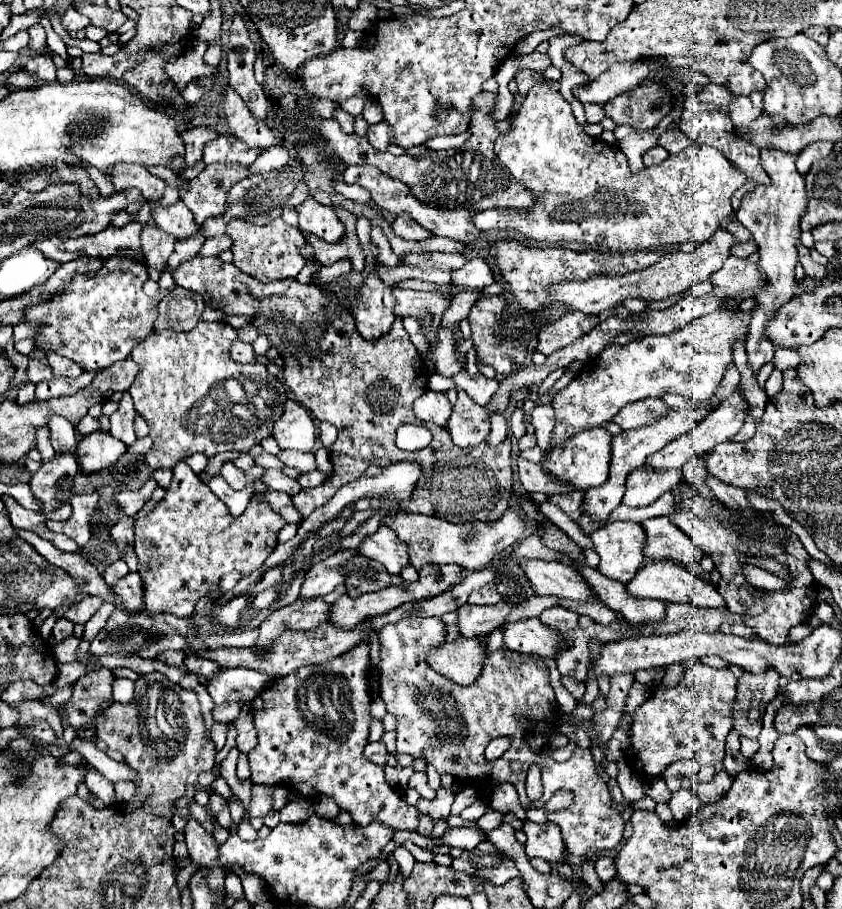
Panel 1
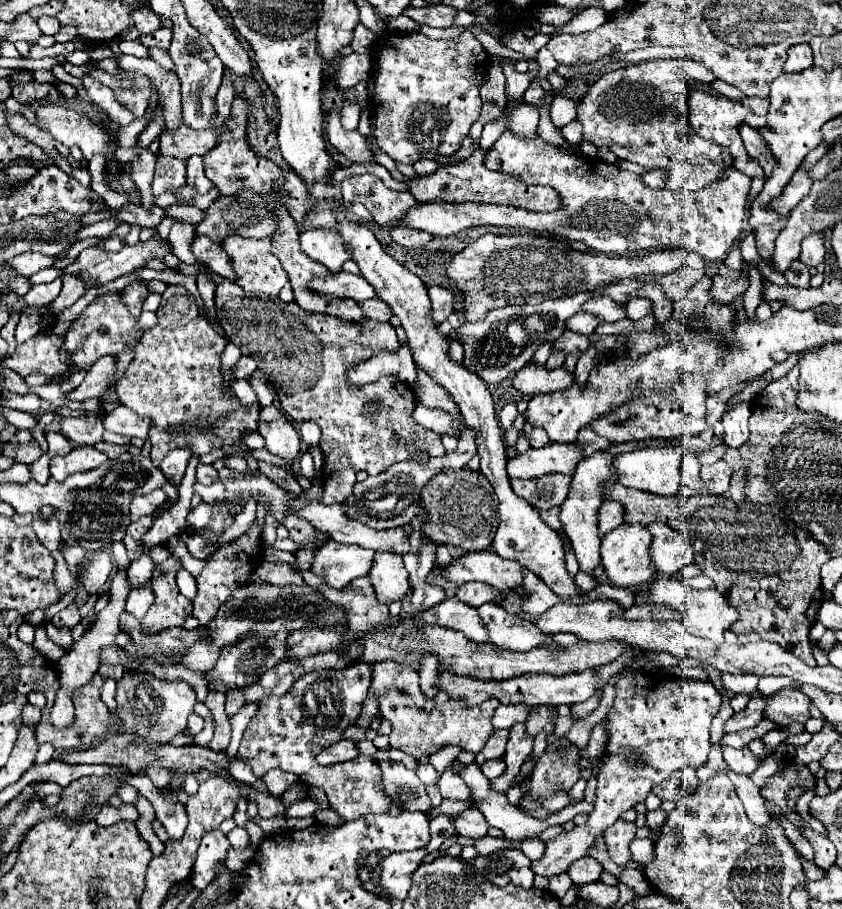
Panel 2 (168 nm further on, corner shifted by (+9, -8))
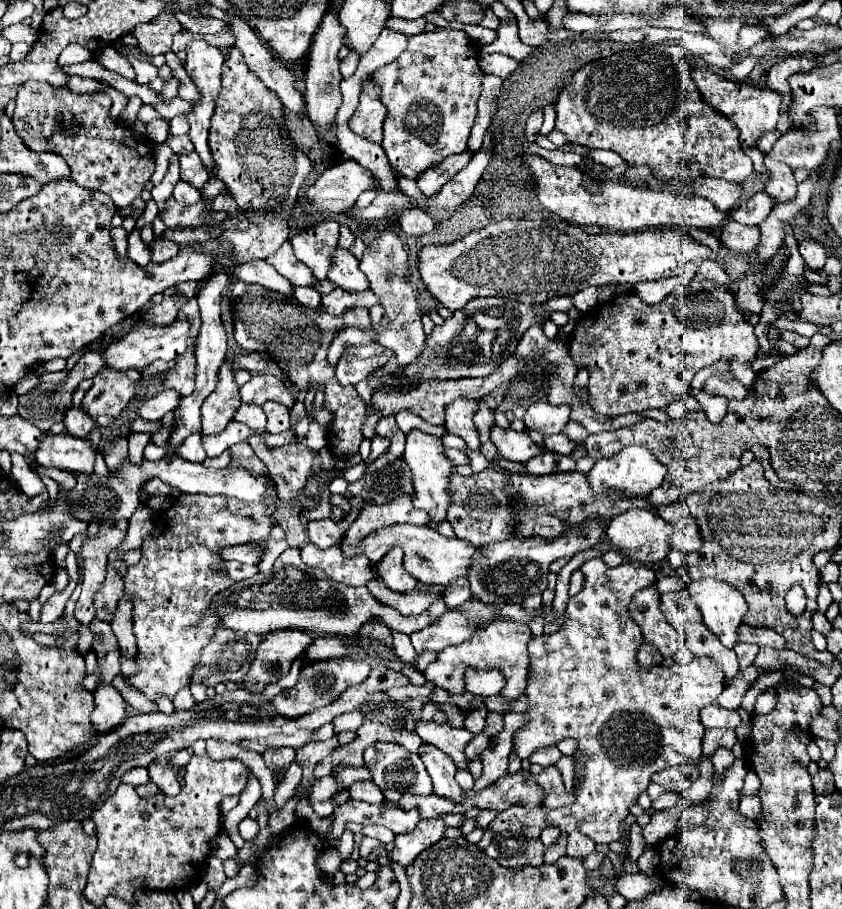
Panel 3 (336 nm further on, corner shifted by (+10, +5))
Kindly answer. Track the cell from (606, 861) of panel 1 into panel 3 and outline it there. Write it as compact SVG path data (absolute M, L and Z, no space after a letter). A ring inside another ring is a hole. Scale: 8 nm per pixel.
M570 833L568 845L566 845L566 855L568 857L582 859L582 857L594 853L594 851L596 851L596 843L590 837L586 837L582 833Z

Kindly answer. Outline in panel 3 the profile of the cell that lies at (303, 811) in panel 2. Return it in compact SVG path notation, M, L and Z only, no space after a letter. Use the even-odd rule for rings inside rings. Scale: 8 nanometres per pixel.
M346 767L342 773L338 773L338 777L336 777L336 785L338 785L338 791L342 791L342 789L348 789L354 781L364 781L364 779L372 779L370 777L370 771L366 769L366 767L362 767L362 769L354 769L354 767Z

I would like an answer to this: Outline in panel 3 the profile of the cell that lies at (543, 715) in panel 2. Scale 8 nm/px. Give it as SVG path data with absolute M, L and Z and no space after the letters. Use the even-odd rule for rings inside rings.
M600 557L584 561L580 571L584 573L584 587L578 595L570 597L562 629L552 635L534 635L528 643L532 661L532 677L526 687L528 723L514 731L513 746L519 758L523 759L529 758L540 747L555 745L565 738L574 738L578 741L578 749L586 751L586 775L582 779L580 793L576 791L576 801L572 805L554 811L546 809L544 805L532 811L520 805L510 807L508 811L498 813L498 817L490 823L490 829L494 833L510 829L530 839L540 839L540 833L546 827L554 825L566 835L580 831L588 837L600 837L600 843L620 841L622 821L628 815L628 807L638 801L640 793L646 791L652 773L670 765L698 763L702 755L704 725L700 721L700 711L706 705L718 703L724 673L708 657L694 657L688 665L652 665L642 673L636 659L642 633L628 615L628 603L632 601L634 593L654 585L656 575L648 567L632 561L610 569Z

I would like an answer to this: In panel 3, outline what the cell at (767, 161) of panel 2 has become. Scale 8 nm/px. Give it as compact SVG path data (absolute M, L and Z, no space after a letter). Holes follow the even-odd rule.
M764 153L764 165L770 171L770 181L766 181L766 193L770 193L776 203L786 203L796 195L796 181L792 175L792 169L788 165L782 165L780 161L770 159L768 153Z

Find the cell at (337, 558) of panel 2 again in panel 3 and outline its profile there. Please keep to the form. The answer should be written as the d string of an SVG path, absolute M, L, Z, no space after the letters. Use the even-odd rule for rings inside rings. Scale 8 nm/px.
M398 495L386 505L370 505L362 509L358 519L346 531L346 537L340 541L342 557L354 559L362 555L362 541L370 533L396 523L412 523L412 525L426 525L428 513L418 511L412 507L412 495Z

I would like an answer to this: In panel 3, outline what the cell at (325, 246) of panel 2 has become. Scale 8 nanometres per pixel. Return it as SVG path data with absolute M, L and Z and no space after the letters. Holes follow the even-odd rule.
M336 245L330 257L328 279L346 291L362 291L368 289L368 279L358 267L358 259L350 253L350 249L342 249Z

